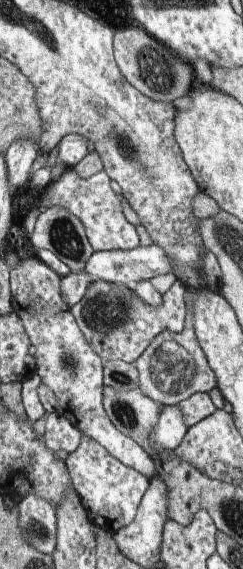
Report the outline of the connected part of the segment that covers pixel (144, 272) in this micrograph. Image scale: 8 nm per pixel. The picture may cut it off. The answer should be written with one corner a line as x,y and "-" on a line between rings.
159,245
138,246
131,250
94,252
85,265
96,280
133,286
140,280
173,272
173,263

